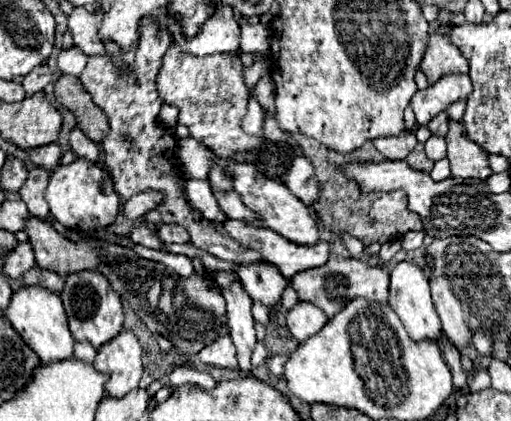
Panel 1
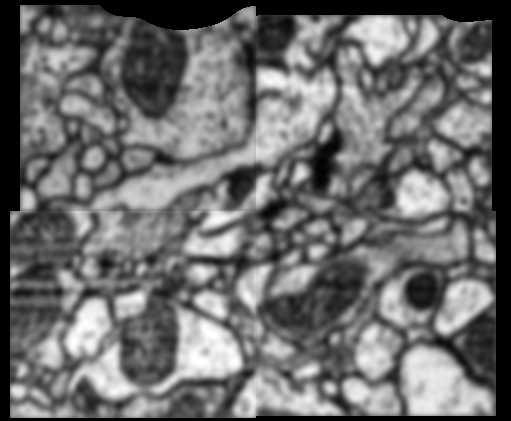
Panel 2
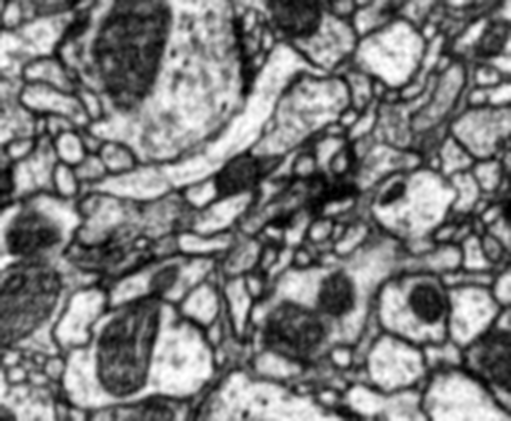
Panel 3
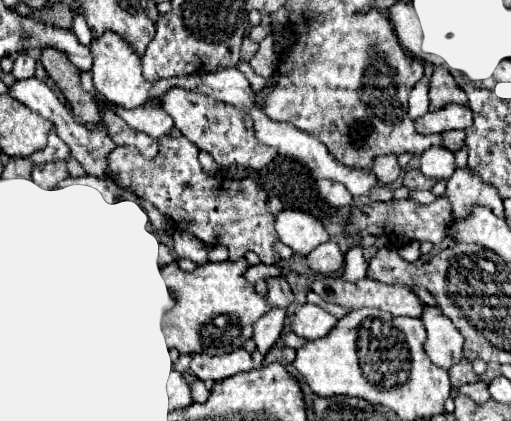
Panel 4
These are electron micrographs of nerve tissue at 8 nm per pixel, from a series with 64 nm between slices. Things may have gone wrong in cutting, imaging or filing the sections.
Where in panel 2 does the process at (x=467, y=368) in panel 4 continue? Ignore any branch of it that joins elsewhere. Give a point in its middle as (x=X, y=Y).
(x=57, y=389)

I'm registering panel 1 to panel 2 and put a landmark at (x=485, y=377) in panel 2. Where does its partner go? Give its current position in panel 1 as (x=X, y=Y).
(x=10, y=406)

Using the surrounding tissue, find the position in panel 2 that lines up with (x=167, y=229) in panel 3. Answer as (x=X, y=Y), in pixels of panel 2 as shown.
(x=155, y=247)

